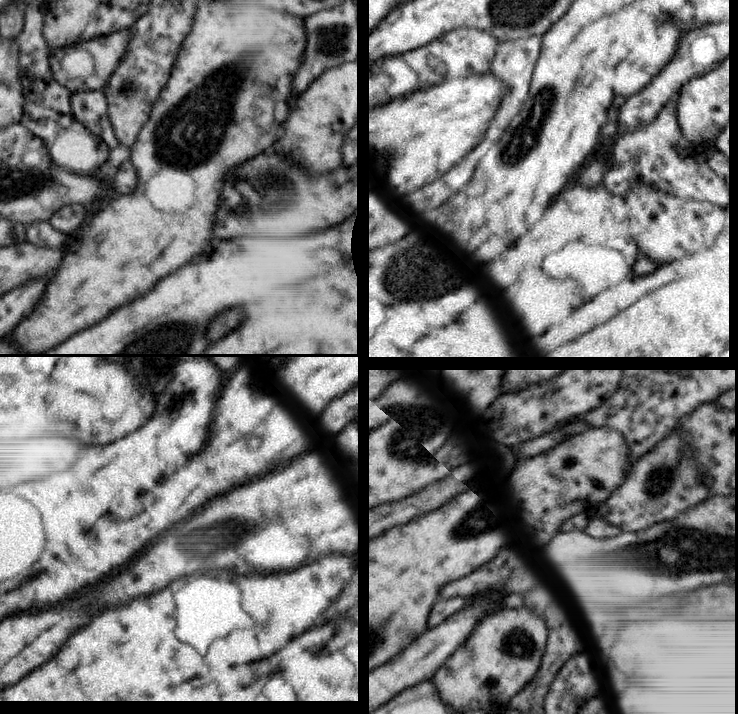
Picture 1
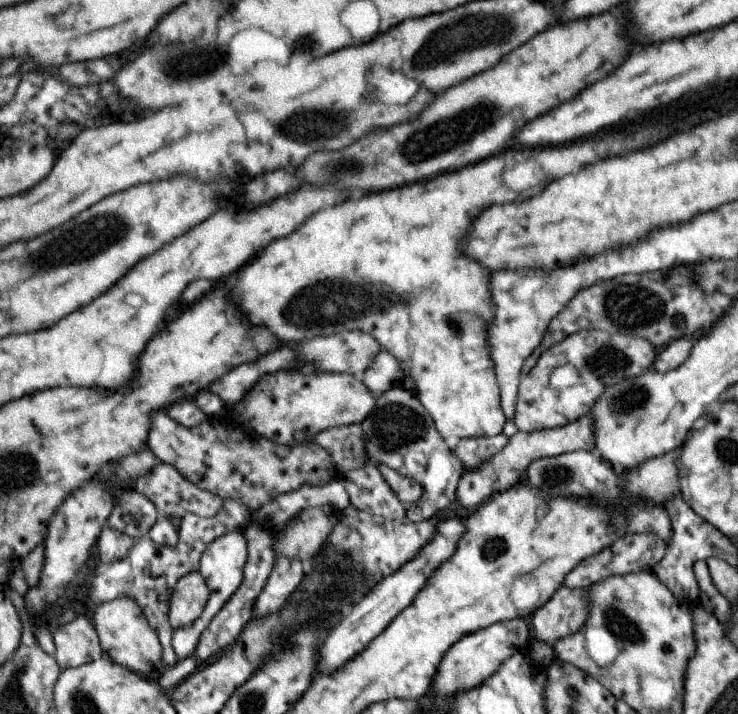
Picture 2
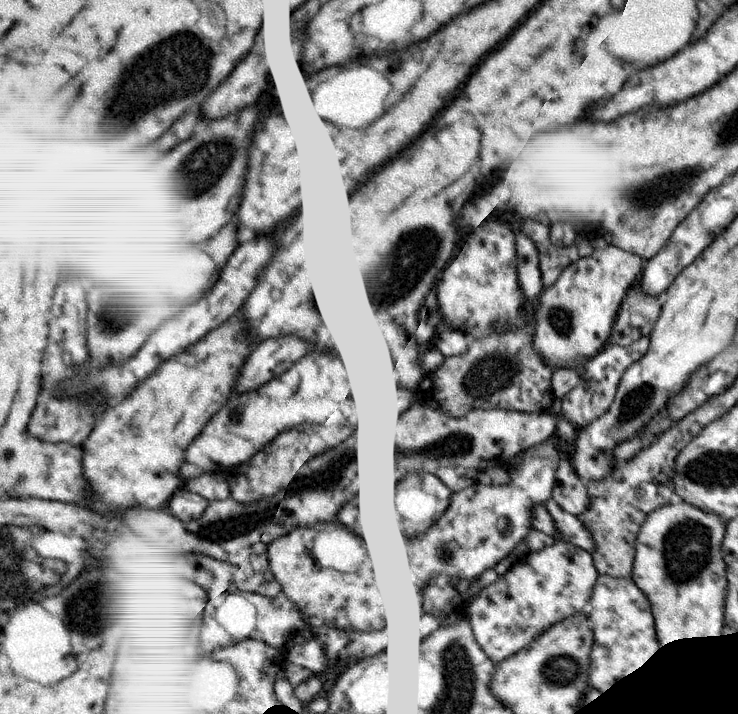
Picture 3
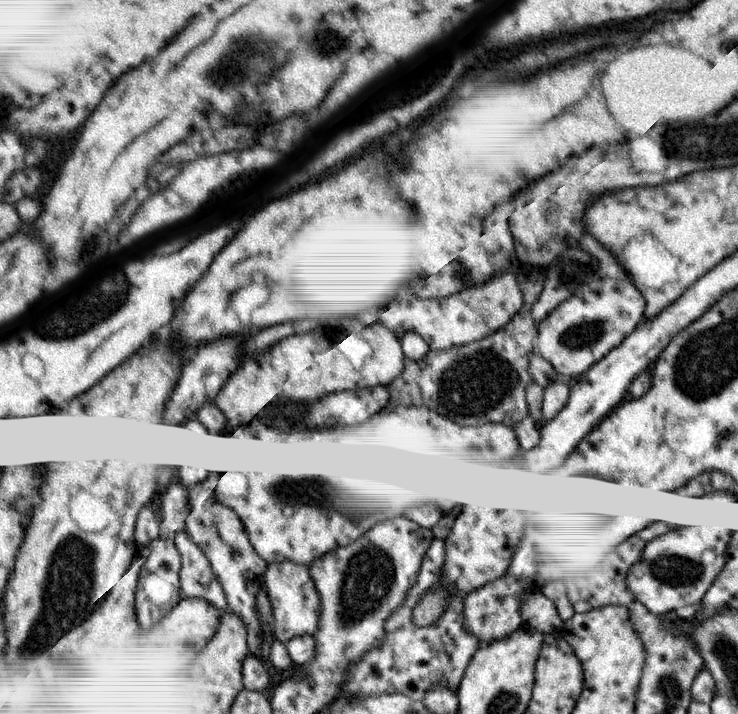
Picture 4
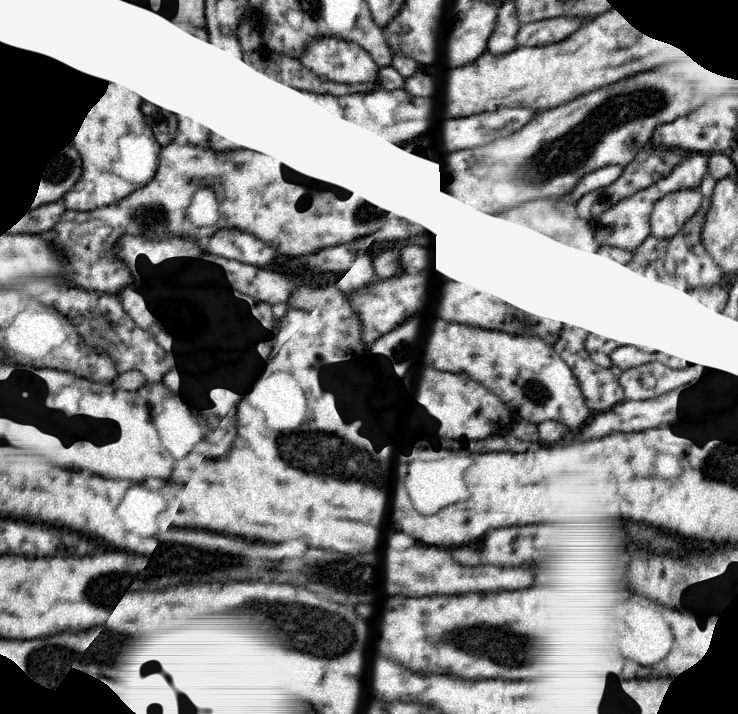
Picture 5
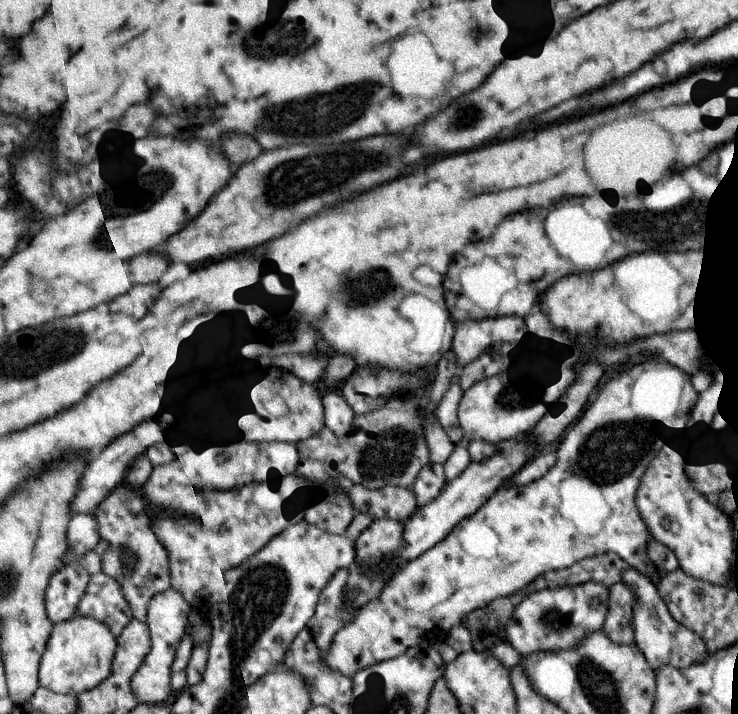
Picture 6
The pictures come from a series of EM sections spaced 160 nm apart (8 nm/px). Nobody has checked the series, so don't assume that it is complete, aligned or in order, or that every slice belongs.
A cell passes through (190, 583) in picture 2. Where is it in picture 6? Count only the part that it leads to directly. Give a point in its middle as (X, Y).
(100, 712)

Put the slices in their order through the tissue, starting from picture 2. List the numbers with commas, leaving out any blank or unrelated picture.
2, 5, 6, 4, 1, 3

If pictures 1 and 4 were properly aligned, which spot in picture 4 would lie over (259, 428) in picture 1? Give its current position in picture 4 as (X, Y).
(408, 182)

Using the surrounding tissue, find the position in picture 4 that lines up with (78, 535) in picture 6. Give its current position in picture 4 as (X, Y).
(134, 534)

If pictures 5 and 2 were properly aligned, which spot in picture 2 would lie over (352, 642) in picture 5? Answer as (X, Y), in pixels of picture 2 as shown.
(291, 128)

